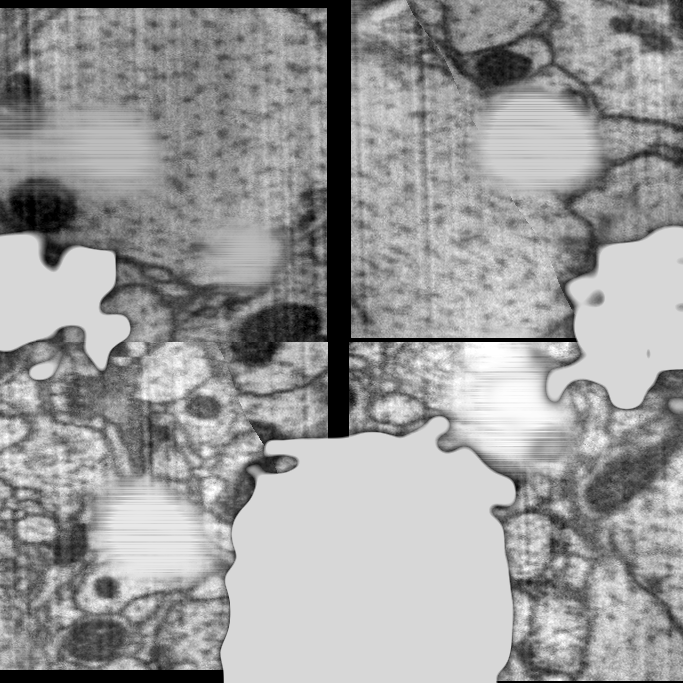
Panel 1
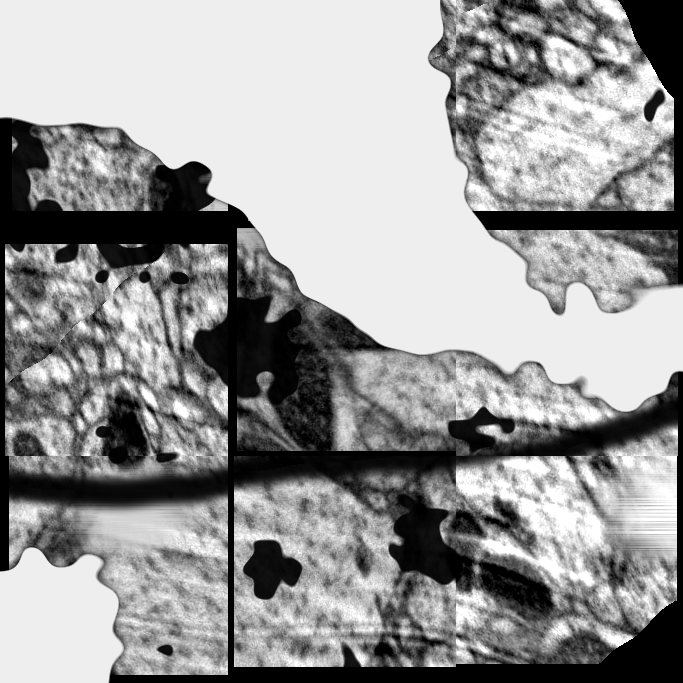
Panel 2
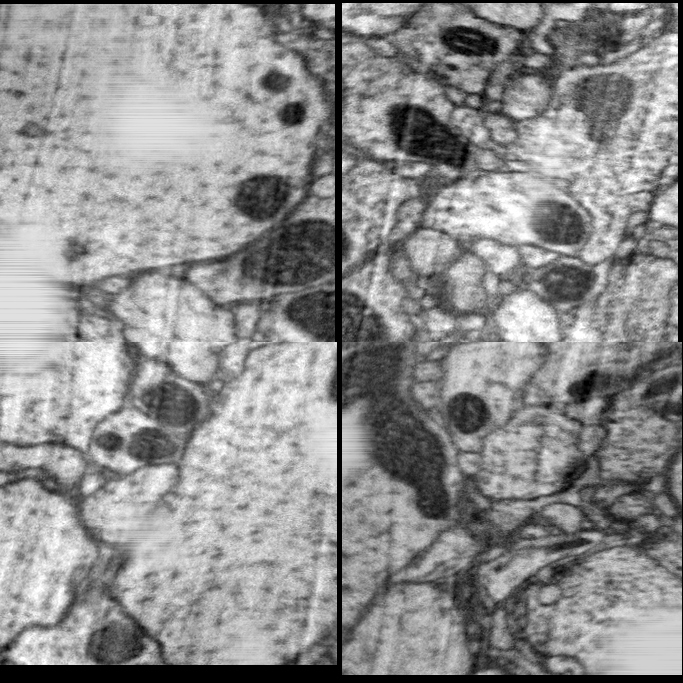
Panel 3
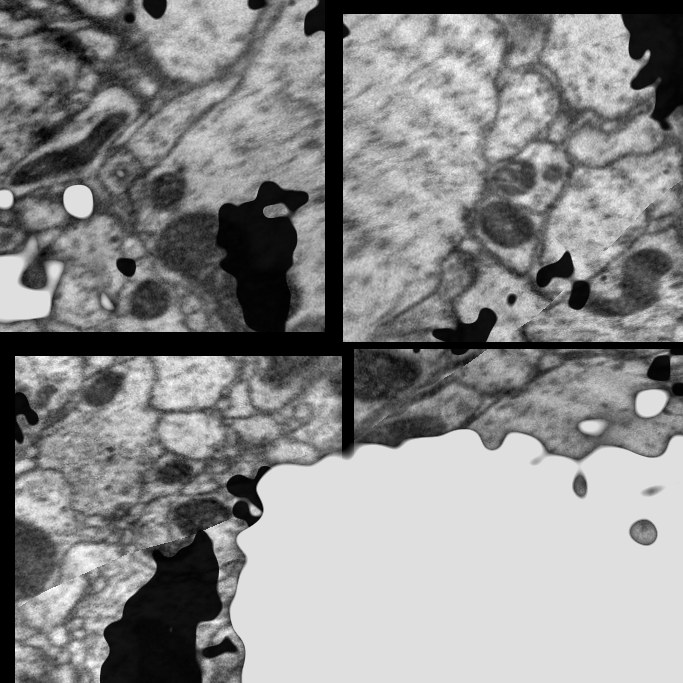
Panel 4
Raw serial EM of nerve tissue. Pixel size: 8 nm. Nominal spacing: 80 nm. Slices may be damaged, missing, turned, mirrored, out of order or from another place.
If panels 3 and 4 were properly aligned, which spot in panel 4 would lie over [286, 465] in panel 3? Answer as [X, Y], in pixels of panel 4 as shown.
[359, 186]

